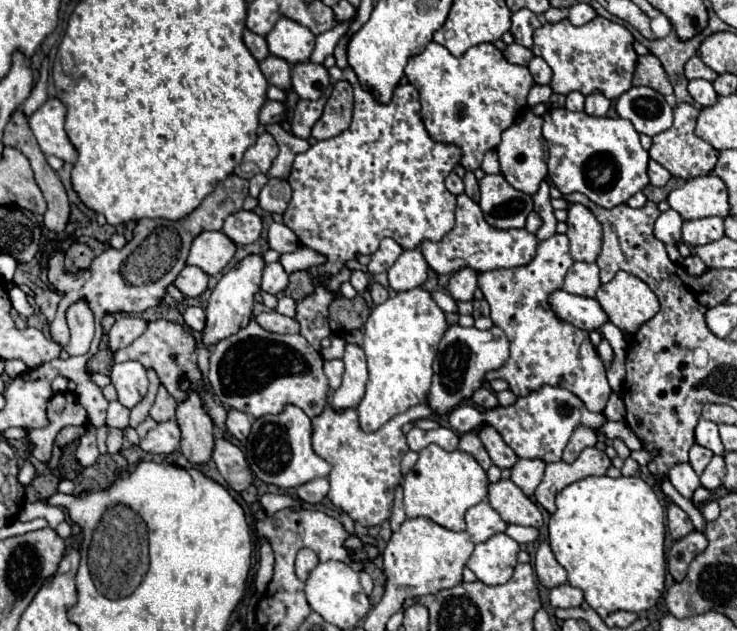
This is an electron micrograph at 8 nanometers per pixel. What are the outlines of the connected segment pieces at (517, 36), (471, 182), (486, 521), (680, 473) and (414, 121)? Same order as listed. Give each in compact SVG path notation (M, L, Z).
M520 9L516 13L512 13L512 27L510 27L510 33L514 37L516 43L524 45L524 47L532 47L532 33L542 27L540 19L528 11L528 9Z
M468 171L468 173L464 175L464 185L466 185L466 195L472 197L474 201L478 201L478 181L476 181L474 173Z
M482 501L466 511L466 525L466 531L472 535L474 543L484 543L492 535L502 533L508 527L508 523L502 521L502 517L490 507L488 501Z
M688 463L672 467L668 479L670 479L670 483L676 487L676 491L678 491L680 495L684 495L686 499L692 499L694 491L700 487L700 479L698 479L698 475L694 473L694 469L692 469Z
M333 66L328 69L328 72L332 88L340 80L345 80L352 85L354 119L352 119L352 125L340 135L326 141L316 141L314 145L310 145L308 151L296 155L292 173L288 177L294 197L284 213L284 223L298 235L300 243L326 255L328 259L326 265L310 269L316 291L310 297L302 299L296 311L296 321L302 325L300 335L316 351L320 351L320 341L330 335L326 309L330 301L334 299L334 293L322 287L320 275L338 273L344 261L354 259L356 253L372 255L384 237L392 237L394 241L398 241L402 249L416 249L422 243L422 239L440 241L454 227L454 209L456 209L456 197L444 187L444 177L460 163L460 155L462 155L456 145L438 143L428 135L420 117L418 91L412 85L398 85L394 91L394 99L388 105L382 105L374 101L374 97L360 87L360 81L352 68L340 69Z

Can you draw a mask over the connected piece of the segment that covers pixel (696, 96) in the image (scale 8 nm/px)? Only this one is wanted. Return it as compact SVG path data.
M692 79L688 81L688 93L692 95L692 99L700 105L700 107L706 107L706 105L714 105L716 101L716 91L712 87L710 81L704 81L704 79Z

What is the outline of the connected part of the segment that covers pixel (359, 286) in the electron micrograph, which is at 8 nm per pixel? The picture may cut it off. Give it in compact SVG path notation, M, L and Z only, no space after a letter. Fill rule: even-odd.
M352 271L352 277L350 277L350 283L352 283L352 287L356 289L356 291L366 291L366 285L368 285L368 277L366 277L366 273L364 271Z

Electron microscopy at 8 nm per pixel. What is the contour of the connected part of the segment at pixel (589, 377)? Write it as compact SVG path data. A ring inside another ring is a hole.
M556 233L550 239L540 241L538 253L528 265L478 273L478 287L490 305L490 319L510 341L510 359L504 367L490 371L486 381L494 381L498 377L506 379L510 391L518 397L538 391L542 385L564 387L576 397L582 397L584 405L596 413L604 411L612 393L606 379L606 367L590 343L588 333L560 321L548 303L550 293L562 289L572 263L568 237Z

